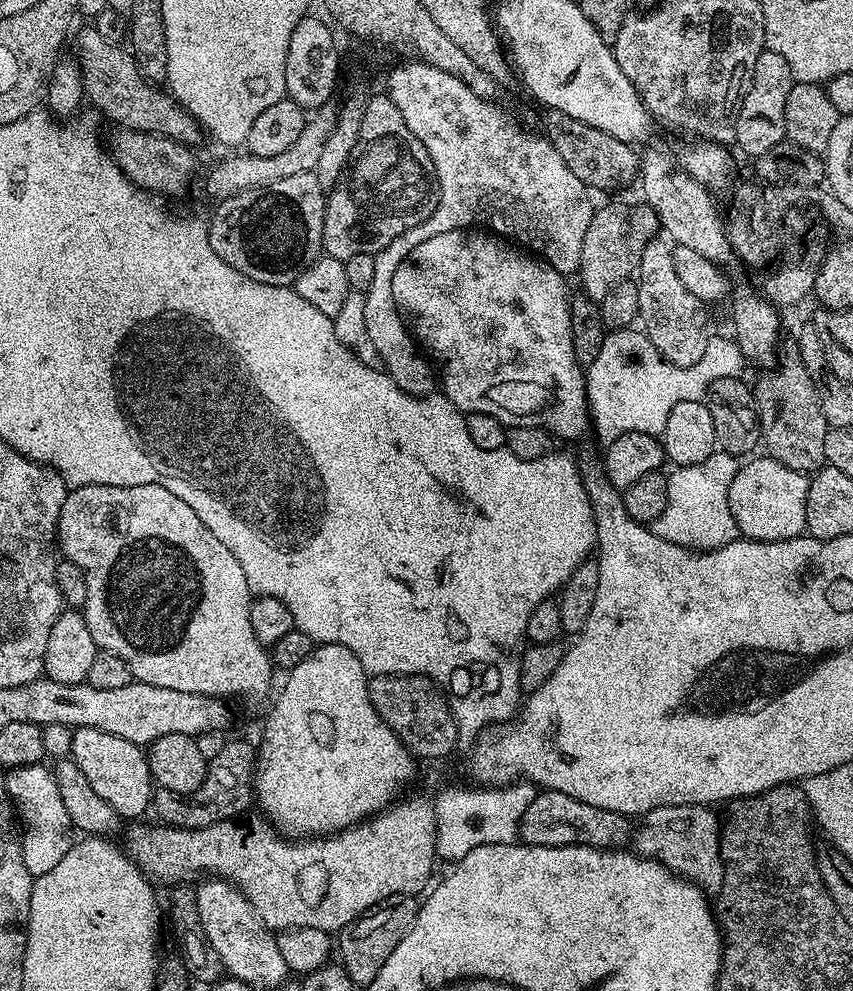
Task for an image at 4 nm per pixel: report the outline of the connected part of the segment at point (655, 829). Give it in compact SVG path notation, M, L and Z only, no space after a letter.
M678 804L674 808L645 812L634 832L635 851L645 858L660 861L677 876L703 888L705 893L719 893L724 864L720 857L722 820L716 817L716 812L715 807L707 804Z

